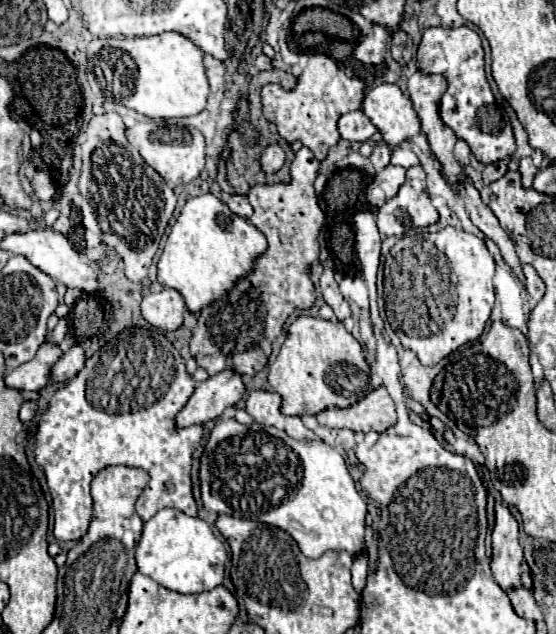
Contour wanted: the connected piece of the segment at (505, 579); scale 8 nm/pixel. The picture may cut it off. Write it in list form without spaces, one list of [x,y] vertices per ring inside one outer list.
[[[496,504],[496,526],[492,530],[492,574],[502,590],[512,590],[522,586],[520,566],[522,566],[522,546],[518,544],[518,522],[510,510]]]

